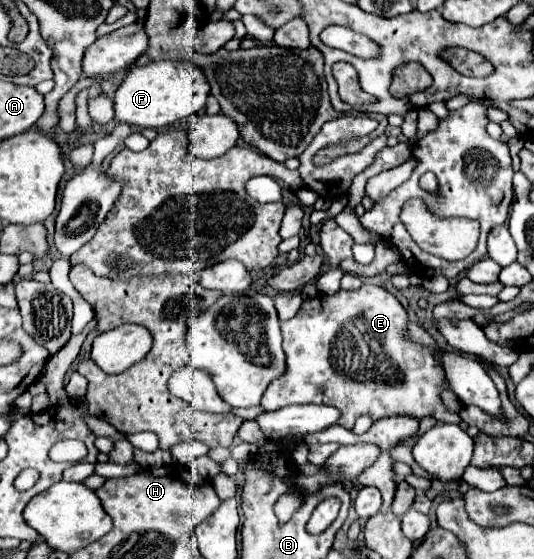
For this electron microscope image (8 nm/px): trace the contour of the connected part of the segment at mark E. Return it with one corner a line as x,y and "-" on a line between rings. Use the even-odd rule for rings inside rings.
363,285
357,291
339,291
337,295
317,295
315,299
305,299
297,315
281,325
287,369
283,377
265,389
261,407
269,411
305,403
331,405
339,409
341,417
337,425
345,429
353,429
359,415
369,415
373,421
391,415
407,415
415,419
433,417
437,423
459,425
459,415
449,411
441,401
441,391
447,383
439,361
435,361
435,351
409,339
407,327
409,315
405,307
395,299
395,295
377,285

